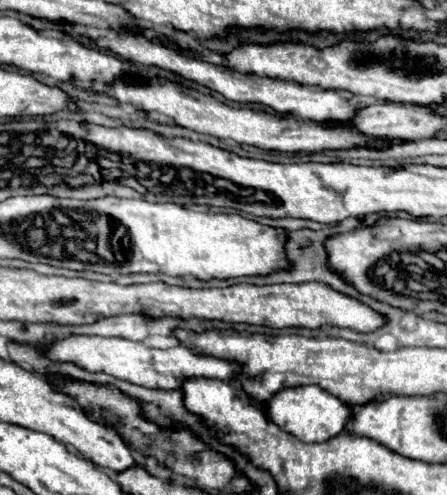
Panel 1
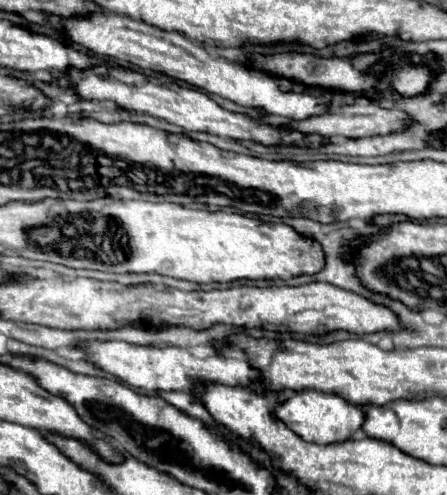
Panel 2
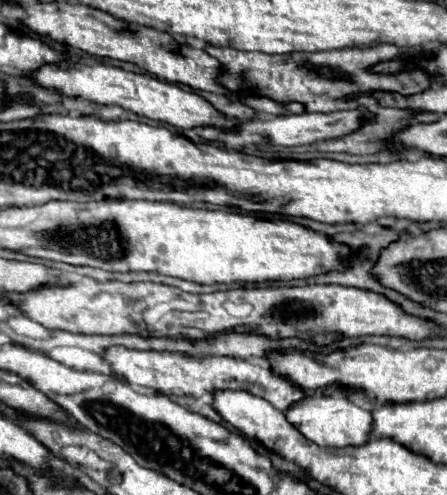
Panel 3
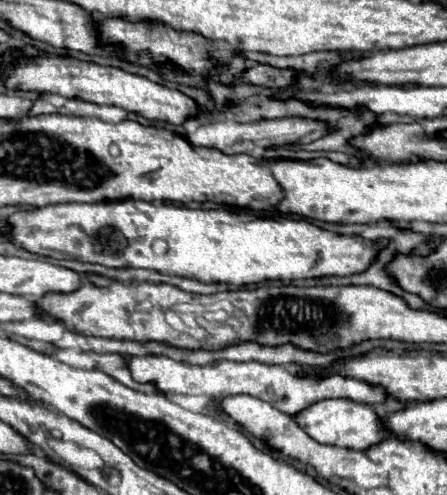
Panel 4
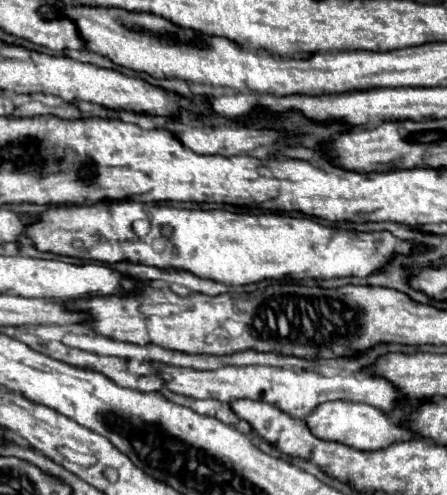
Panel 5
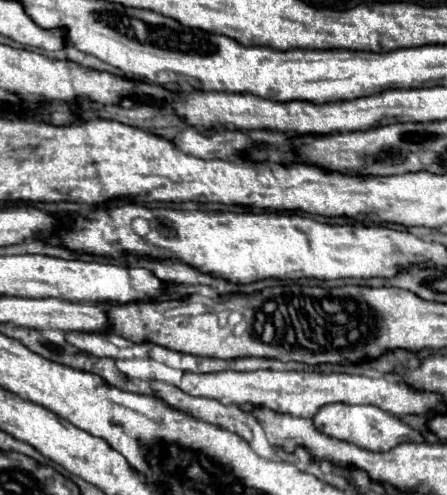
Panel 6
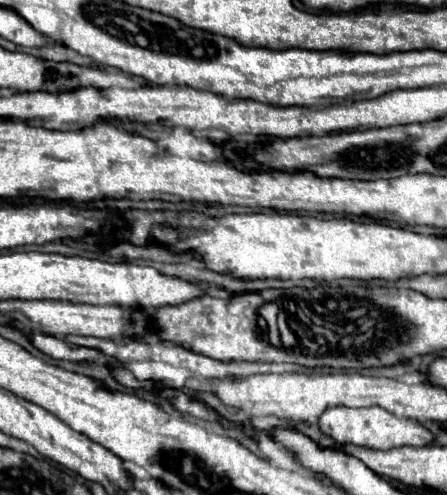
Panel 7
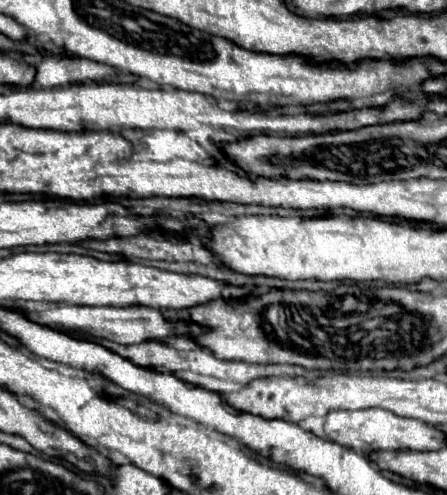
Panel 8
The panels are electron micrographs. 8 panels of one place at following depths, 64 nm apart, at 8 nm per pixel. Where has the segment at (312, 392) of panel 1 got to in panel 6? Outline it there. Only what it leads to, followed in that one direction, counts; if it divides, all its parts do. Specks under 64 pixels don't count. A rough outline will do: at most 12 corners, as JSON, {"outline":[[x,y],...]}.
{"outline":[[326,404],[316,428],[372,452],[422,442],[376,406]]}

